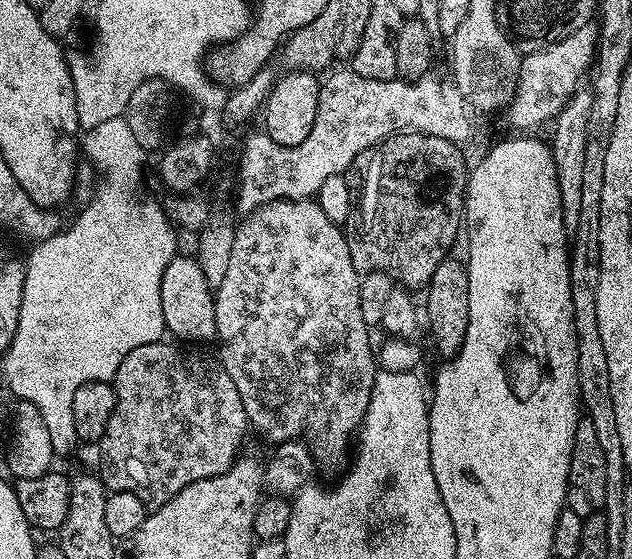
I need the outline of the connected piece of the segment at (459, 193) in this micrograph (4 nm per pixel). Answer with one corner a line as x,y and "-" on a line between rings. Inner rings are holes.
403,131
383,139
352,161
344,173
347,183
357,184
362,171
366,171
366,187
351,186
350,198
356,218
344,231
352,265
359,273
379,271
404,288
425,288
430,275
436,273
436,265
448,258
449,251
446,250
455,246
457,233
464,227
468,163
466,167
462,150
459,144
444,137

